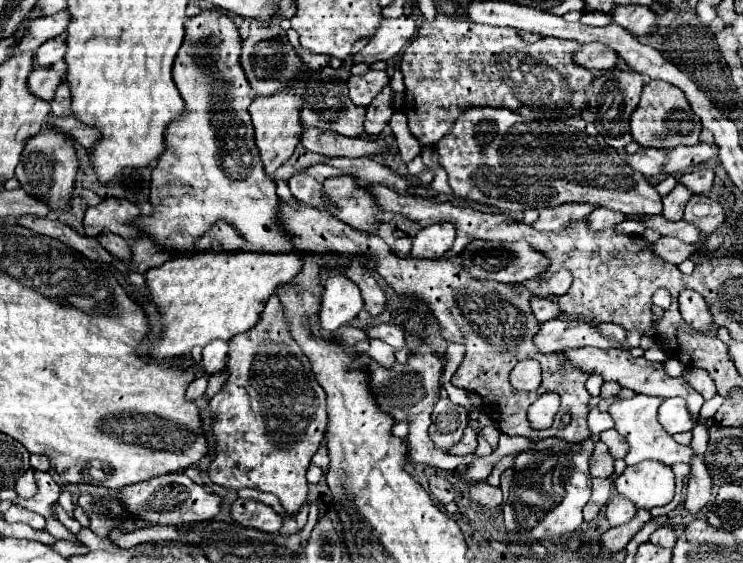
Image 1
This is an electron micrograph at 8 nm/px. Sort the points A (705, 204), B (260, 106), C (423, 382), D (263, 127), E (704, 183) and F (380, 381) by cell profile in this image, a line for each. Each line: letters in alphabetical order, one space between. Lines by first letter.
A
B D
C F
E

